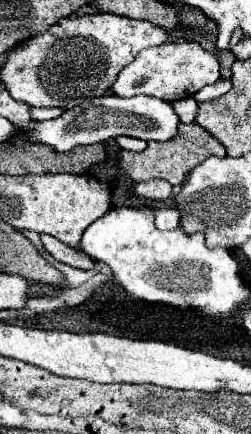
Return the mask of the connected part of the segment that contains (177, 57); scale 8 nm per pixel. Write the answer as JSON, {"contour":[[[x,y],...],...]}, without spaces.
{"contour":[[[194,41],[182,43],[162,43],[156,47],[148,47],[138,53],[138,57],[126,65],[118,79],[112,85],[112,91],[118,97],[132,97],[132,95],[152,95],[164,101],[178,101],[184,97],[192,97],[206,85],[212,85],[220,79],[220,65],[214,53],[204,51]]]}

